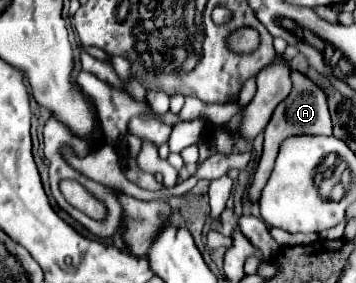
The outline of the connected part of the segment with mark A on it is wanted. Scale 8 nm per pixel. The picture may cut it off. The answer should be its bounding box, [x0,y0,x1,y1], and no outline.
[249,71,333,199]

